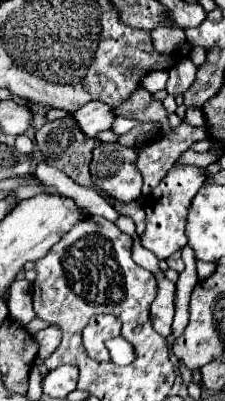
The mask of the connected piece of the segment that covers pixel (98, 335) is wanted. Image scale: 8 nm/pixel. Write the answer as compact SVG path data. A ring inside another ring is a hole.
M113 314L91 316L89 324L83 328L83 348L93 360L107 362L109 350L105 346L105 340L115 338L119 334L121 334L121 320L117 316Z

